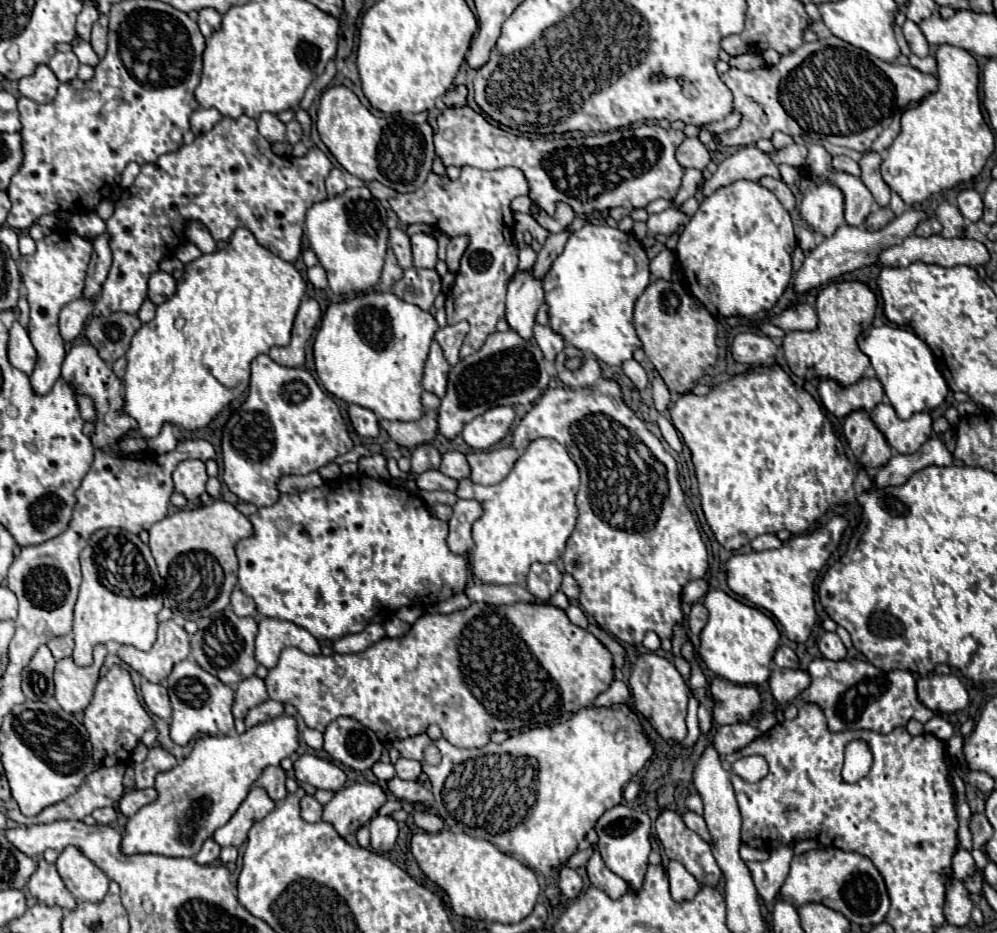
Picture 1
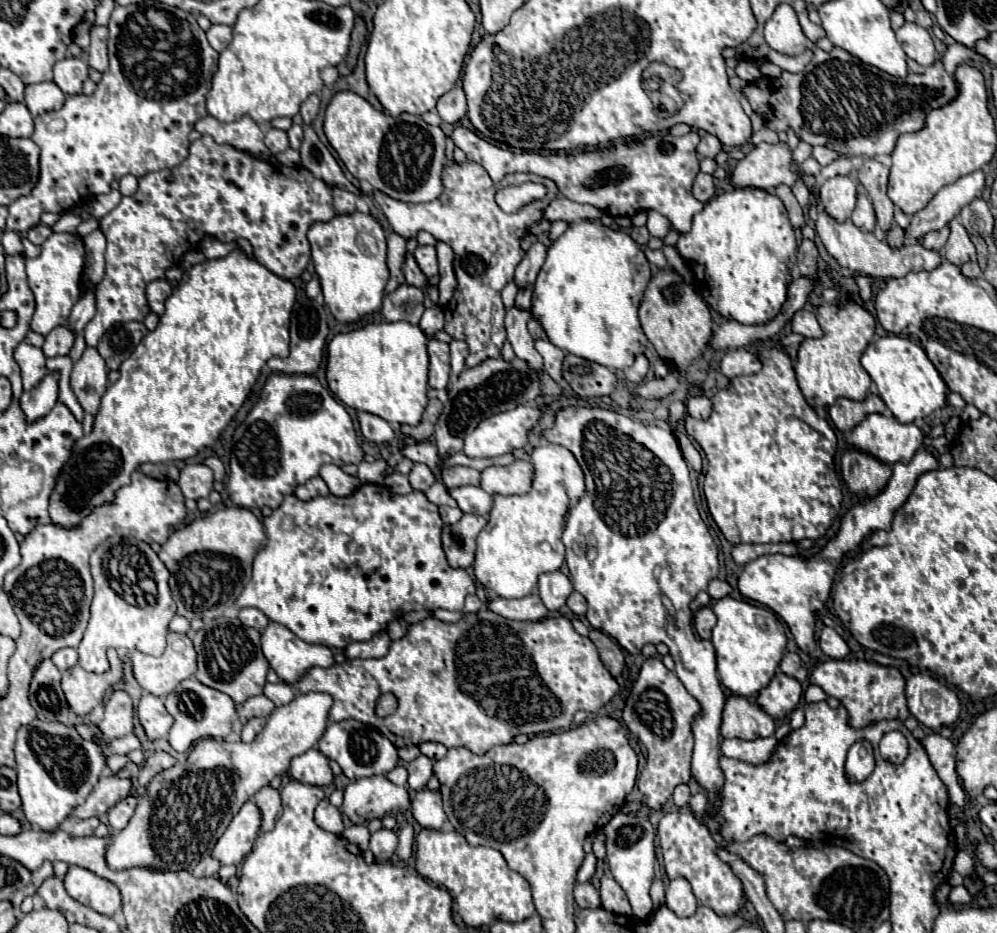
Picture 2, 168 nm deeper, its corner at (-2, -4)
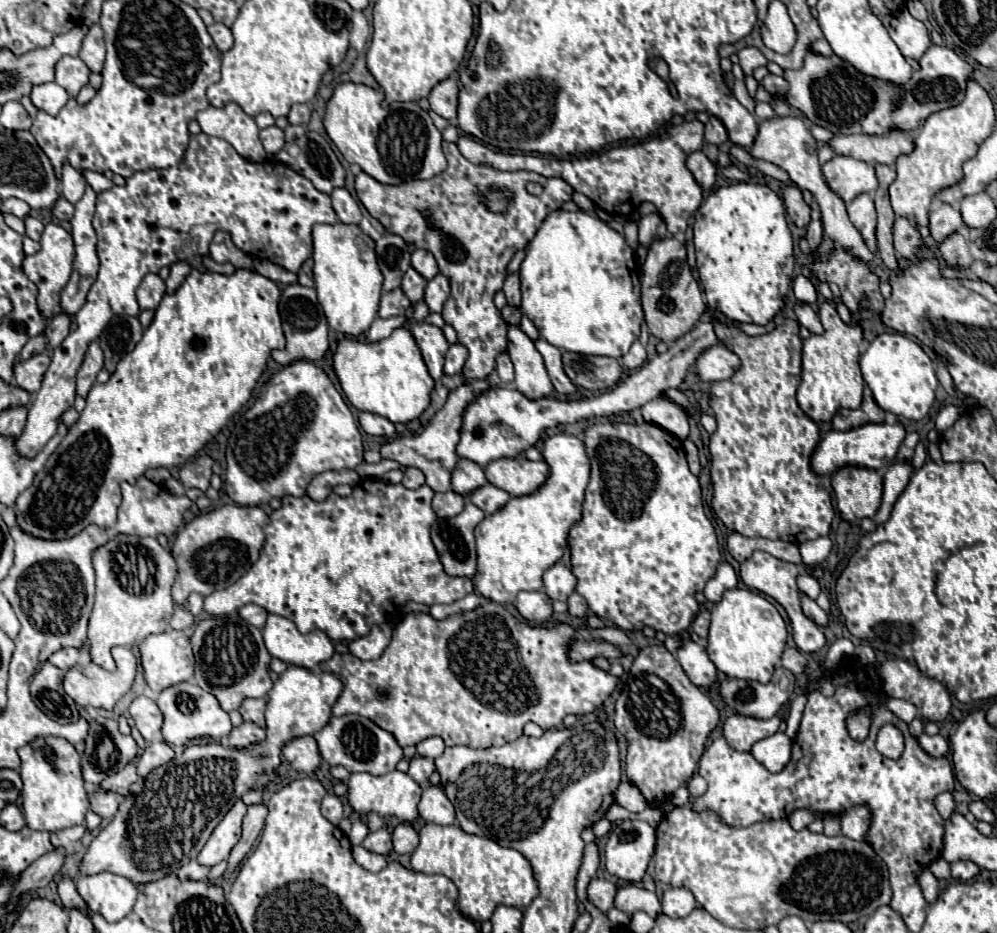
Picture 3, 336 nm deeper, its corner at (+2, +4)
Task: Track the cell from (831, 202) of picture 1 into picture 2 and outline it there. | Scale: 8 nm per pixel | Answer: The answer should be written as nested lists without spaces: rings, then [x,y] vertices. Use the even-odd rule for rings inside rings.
[[[837,175],[825,179],[819,187],[819,193],[823,207],[831,217],[835,217],[837,221],[845,221],[851,217],[857,203],[857,183],[853,181],[853,177]]]

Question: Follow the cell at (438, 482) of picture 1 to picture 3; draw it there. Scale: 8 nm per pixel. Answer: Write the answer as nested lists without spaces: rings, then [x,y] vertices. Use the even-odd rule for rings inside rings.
[[[491,483],[483,485],[481,489],[475,489],[473,493],[469,493],[469,501],[473,505],[477,505],[481,511],[485,511],[487,515],[495,513],[499,507],[503,507],[507,501],[511,499],[511,495]]]

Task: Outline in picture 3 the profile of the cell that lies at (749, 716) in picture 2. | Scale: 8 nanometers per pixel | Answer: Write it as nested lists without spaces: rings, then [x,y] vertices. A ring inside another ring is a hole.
[[[731,715],[725,719],[723,723],[723,737],[727,739],[727,743],[737,749],[737,751],[749,751],[751,745],[763,737],[769,737],[773,733],[777,733],[779,729],[779,717],[771,717],[771,719],[755,719],[755,717],[747,717],[747,715]]]

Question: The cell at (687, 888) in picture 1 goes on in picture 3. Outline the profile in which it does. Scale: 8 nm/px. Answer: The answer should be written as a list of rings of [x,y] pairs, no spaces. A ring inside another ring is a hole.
[[[669,887],[661,899],[663,913],[669,917],[687,917],[695,909],[695,905],[697,901],[693,893],[689,893],[689,889],[685,887]]]

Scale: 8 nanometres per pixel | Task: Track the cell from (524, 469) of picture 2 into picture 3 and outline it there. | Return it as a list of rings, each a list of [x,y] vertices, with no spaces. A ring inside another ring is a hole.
[[[523,457],[491,461],[483,471],[491,485],[505,489],[513,497],[533,493],[549,475],[545,461],[529,461]]]

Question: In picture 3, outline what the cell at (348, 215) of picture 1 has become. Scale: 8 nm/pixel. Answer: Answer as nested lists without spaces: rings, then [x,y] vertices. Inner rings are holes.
[[[315,225],[313,227],[313,279],[319,303],[325,311],[329,327],[347,337],[363,335],[377,317],[383,273],[375,257],[375,241],[361,231],[359,225]]]

